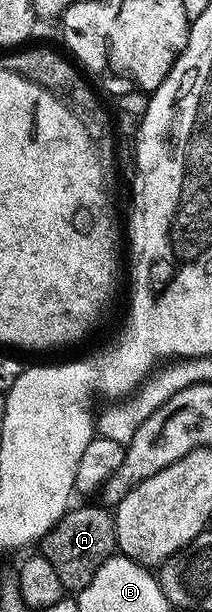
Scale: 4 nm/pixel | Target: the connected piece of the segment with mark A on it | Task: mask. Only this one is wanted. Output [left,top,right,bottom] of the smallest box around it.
[38,505,117,592]

